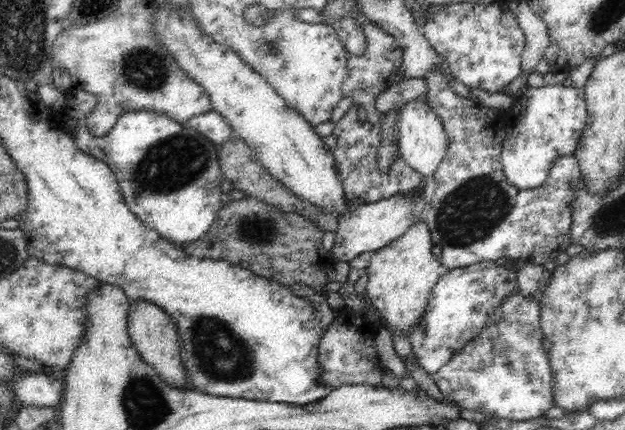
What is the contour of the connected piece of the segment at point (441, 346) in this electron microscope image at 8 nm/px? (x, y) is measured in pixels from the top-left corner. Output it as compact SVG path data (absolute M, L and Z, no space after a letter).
M481 261L468 267L444 270L432 288L423 316L409 335L418 365L429 374L439 371L475 335L479 335L494 309L507 295L517 293L515 271L497 265L496 261Z

